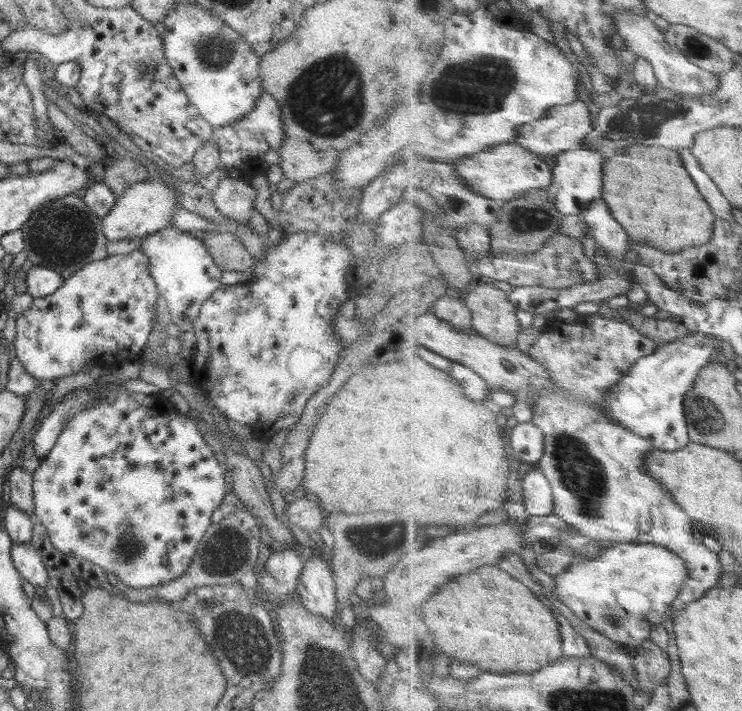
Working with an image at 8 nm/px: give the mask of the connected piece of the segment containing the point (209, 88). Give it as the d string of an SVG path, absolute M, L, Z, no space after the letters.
M175 4L164 20L164 55L190 103L213 128L244 118L264 93L259 55L226 22L196 4Z

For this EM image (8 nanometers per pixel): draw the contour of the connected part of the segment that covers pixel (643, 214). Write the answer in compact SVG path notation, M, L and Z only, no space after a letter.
M636 145L623 150L605 163L603 199L610 206L613 215L630 233L633 241L670 253L699 247L714 238L718 217L710 210L710 204L702 196L698 184L682 162L682 154L676 152L676 149L662 145Z

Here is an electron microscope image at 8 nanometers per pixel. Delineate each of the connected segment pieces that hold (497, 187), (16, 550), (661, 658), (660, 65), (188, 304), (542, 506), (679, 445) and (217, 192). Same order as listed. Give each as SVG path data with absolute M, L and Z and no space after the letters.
M514 142L498 144L455 163L470 189L504 203L521 198L532 189L547 189L555 179L555 168L544 160L544 156Z
M13 544L11 551L14 567L20 577L34 587L48 587L49 575L40 556L29 545Z
M651 638L640 647L642 651L634 658L637 678L644 691L652 691L659 688L664 679L668 679L672 662L668 652L662 650Z
M624 10L616 16L616 29L624 38L627 48L638 56L648 57L652 62L658 81L666 89L689 95L690 97L713 96L721 89L722 84L716 72L701 68L691 61L691 57L682 49L667 40L666 34L658 29L654 22L654 16L638 16L632 10Z
M171 226L144 237L139 249L148 257L148 271L161 294L161 300L166 301L171 322L174 322L181 332L191 331L202 304L207 302L220 286L224 286L220 281L222 270L216 265L201 239Z
M540 466L532 468L525 479L525 503L533 516L554 514L556 500L552 483Z
M692 333L659 348L655 354L640 359L631 371L611 389L606 411L628 429L652 440L656 448L676 452L686 448L692 439L687 421L685 400L704 368L722 353L724 339L706 333Z
M224 174L211 196L218 212L238 223L246 223L255 210L255 193L249 182L242 182Z

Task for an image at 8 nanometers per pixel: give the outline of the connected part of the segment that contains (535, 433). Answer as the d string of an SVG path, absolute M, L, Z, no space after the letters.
M533 421L520 423L510 433L510 449L526 463L537 462L546 452L546 434Z

